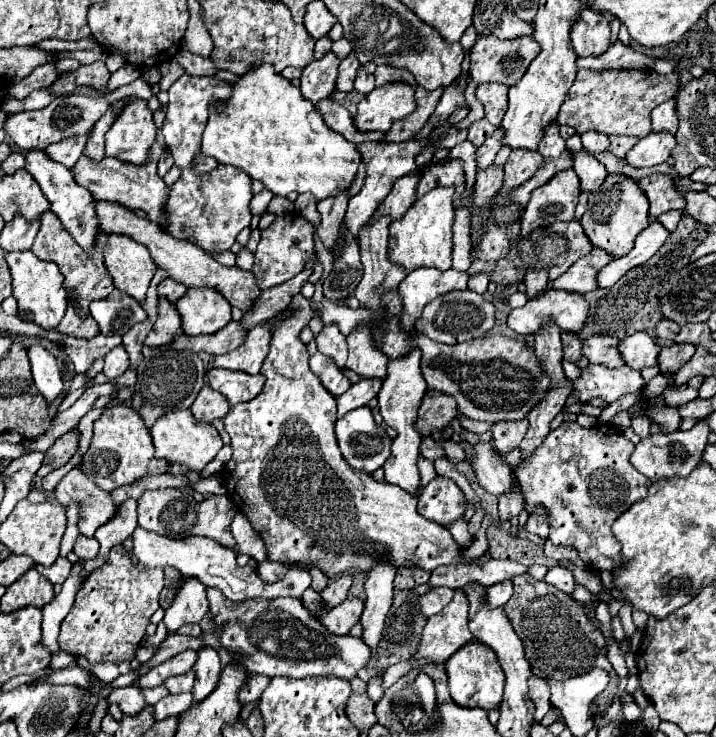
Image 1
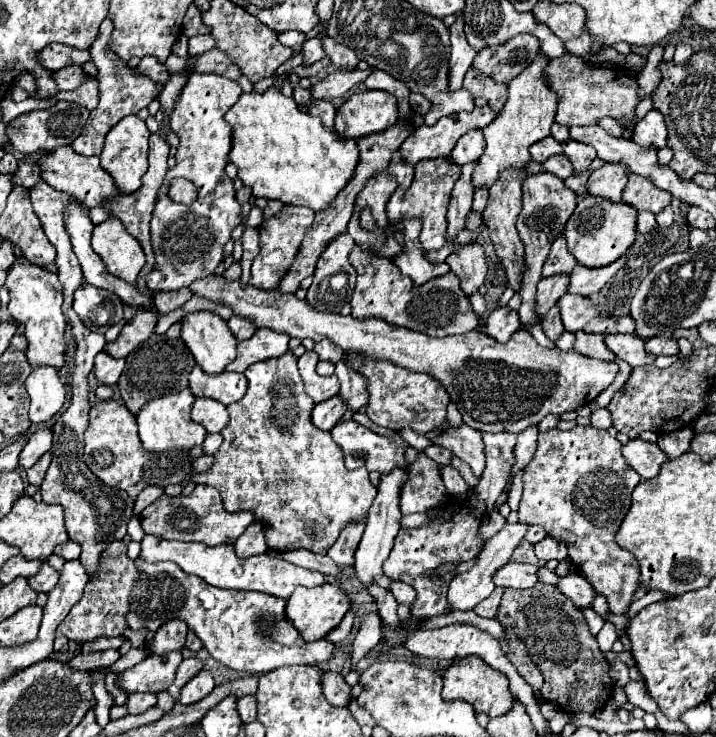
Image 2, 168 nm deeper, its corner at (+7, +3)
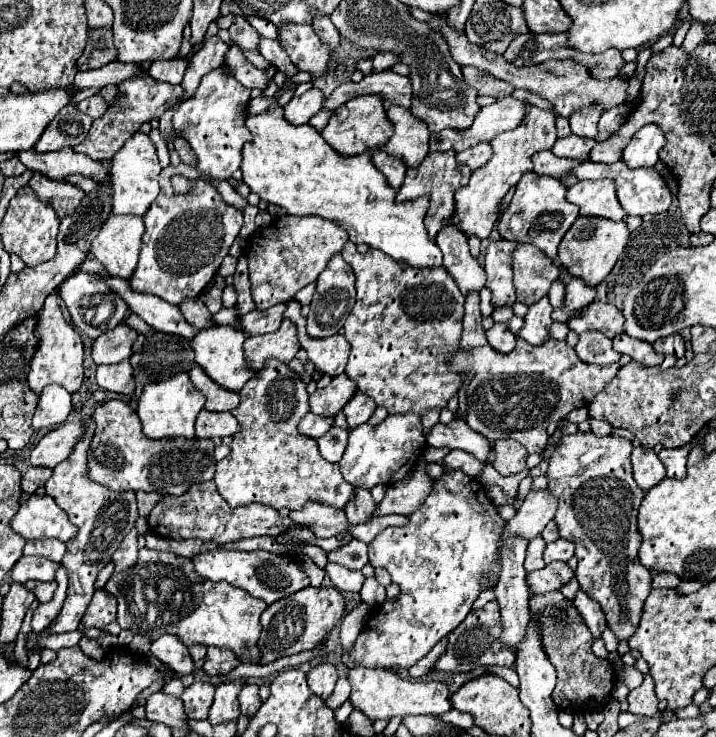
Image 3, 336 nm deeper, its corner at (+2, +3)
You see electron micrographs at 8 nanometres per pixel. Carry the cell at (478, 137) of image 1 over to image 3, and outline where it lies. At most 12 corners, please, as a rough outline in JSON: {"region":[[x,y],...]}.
{"region":[[481,143],[457,153],[457,163],[471,169],[491,159],[491,145]]}

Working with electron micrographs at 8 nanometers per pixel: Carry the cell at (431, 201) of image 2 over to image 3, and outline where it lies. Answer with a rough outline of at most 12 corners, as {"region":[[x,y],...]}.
{"region":[[453,151],[407,169],[395,201],[429,195],[429,239],[453,217],[455,189],[471,169]]}

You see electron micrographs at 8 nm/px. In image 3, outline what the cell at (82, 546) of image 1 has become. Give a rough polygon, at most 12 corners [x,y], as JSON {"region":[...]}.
{"region":[[57,539],[27,541],[23,555],[39,555],[61,563],[67,553]]}

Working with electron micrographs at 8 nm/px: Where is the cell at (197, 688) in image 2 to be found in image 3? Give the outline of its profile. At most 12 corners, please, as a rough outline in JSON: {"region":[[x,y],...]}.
{"region":[[195,681],[181,695],[189,719],[207,719],[215,685]]}

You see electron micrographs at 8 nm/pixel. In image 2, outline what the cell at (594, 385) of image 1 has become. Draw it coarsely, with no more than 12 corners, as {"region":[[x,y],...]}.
{"region":[[216,275],[200,297],[298,339],[388,359],[444,385],[462,421],[518,435],[588,405],[616,363],[436,339],[320,313],[296,295]]}

